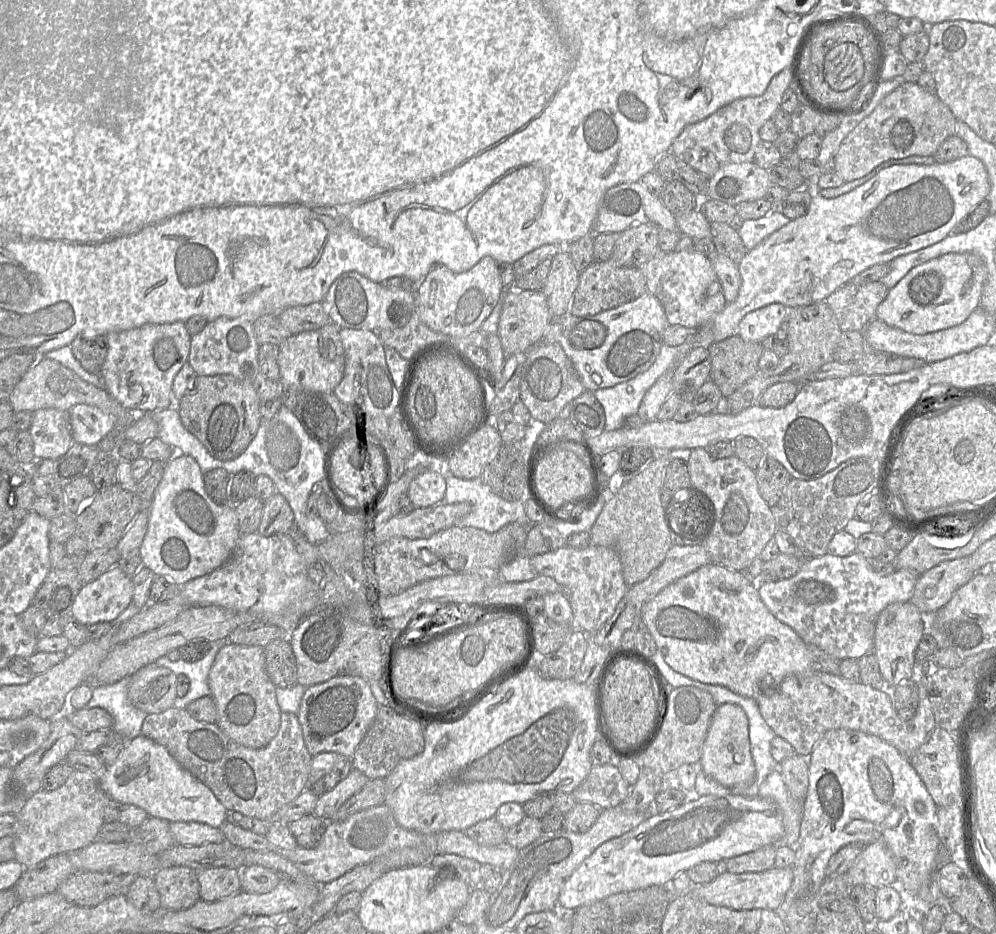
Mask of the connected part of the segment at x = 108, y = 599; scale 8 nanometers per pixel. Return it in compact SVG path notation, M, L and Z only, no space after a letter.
M117 564L95 580L83 584L71 615L86 626L111 622L131 604L133 594L132 577Z

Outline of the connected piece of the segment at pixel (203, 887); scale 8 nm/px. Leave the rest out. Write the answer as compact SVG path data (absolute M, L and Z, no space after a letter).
M218 867L195 870L200 900L213 902L241 891L240 870Z

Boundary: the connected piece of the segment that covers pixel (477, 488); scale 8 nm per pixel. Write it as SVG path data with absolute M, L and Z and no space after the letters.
M447 474L446 492L443 501L448 504L460 502L469 502L471 504L470 513L455 523L456 526L475 527L488 533L495 533L510 523L533 525L526 515L524 500L507 501L501 498L482 481L480 476L473 479L462 479L452 474Z

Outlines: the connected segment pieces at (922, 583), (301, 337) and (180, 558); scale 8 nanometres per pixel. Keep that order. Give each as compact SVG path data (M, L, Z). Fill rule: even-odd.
M969 557L943 561L918 577L910 601L925 615L934 615L975 574Z
M330 322L317 330L304 331L288 337L279 346L280 382L284 388L331 393L340 383L345 368L345 351L340 327Z
M176 452L166 462L149 508L146 535L140 546L142 565L178 585L225 564L242 536L235 506L217 503L206 493L203 473L194 458Z

